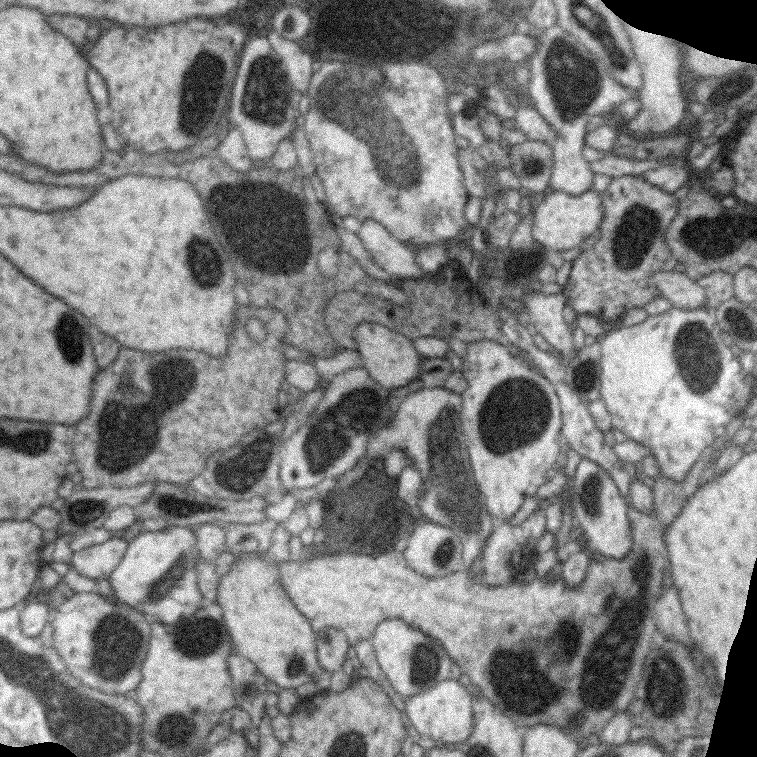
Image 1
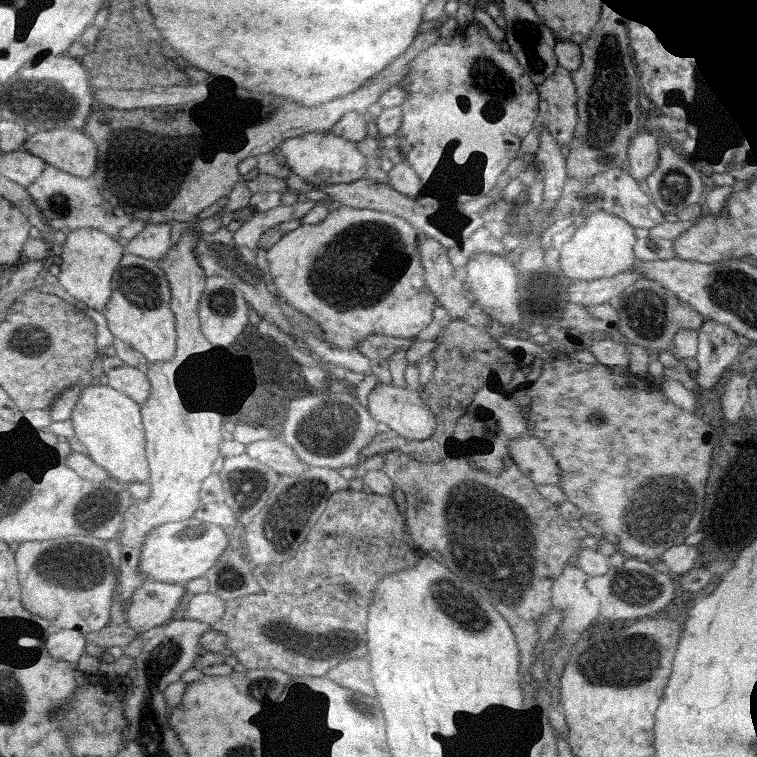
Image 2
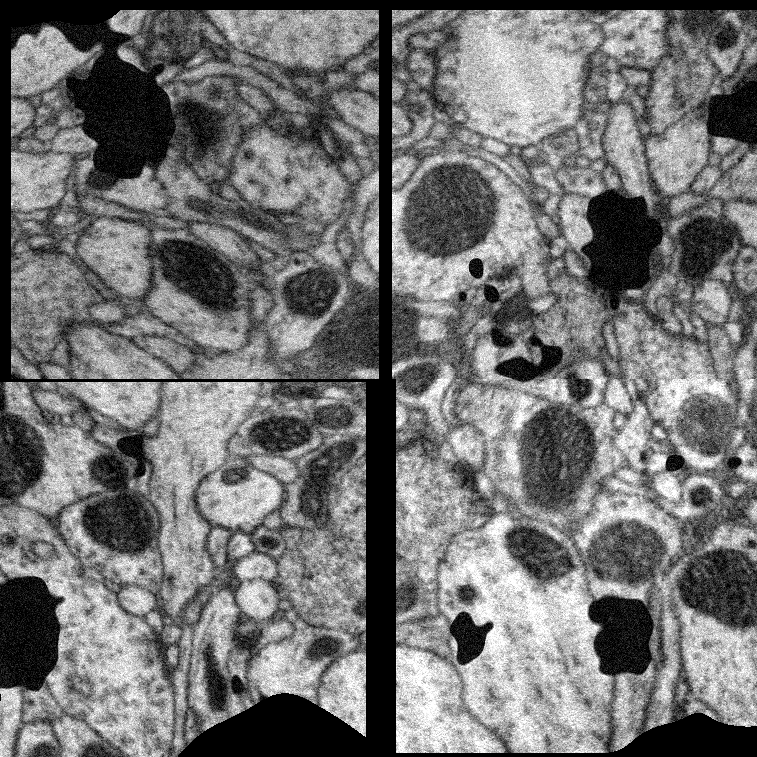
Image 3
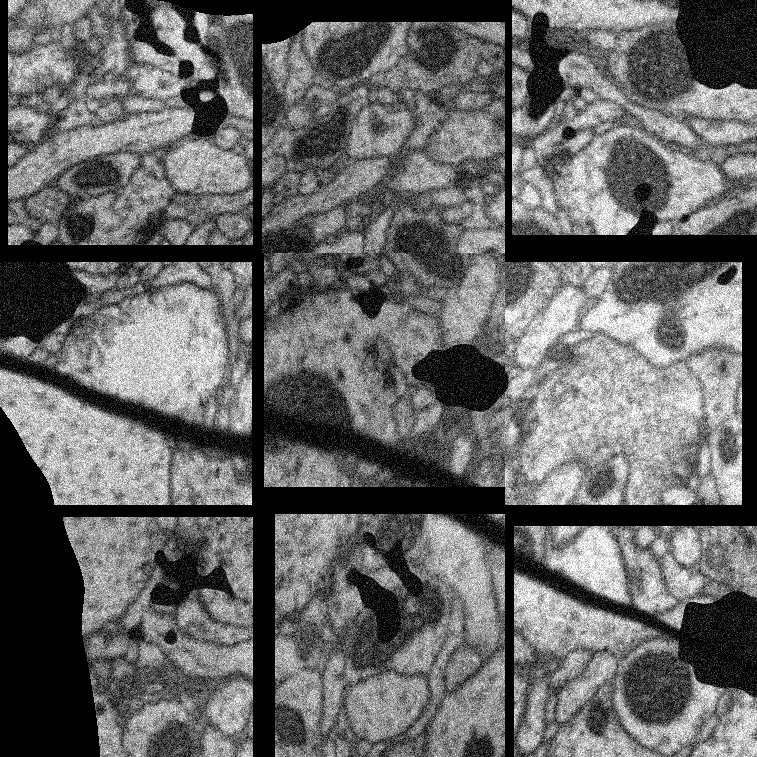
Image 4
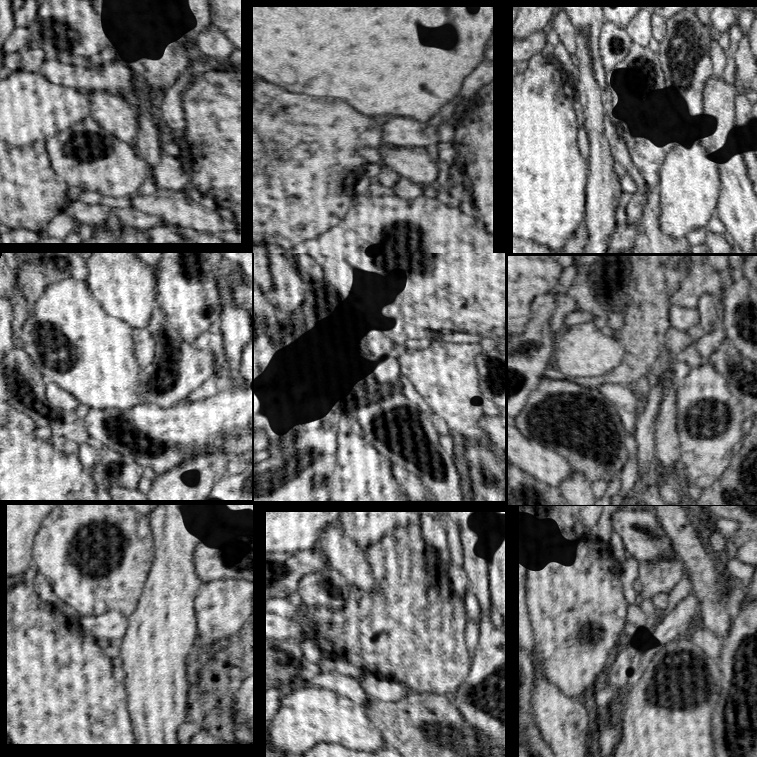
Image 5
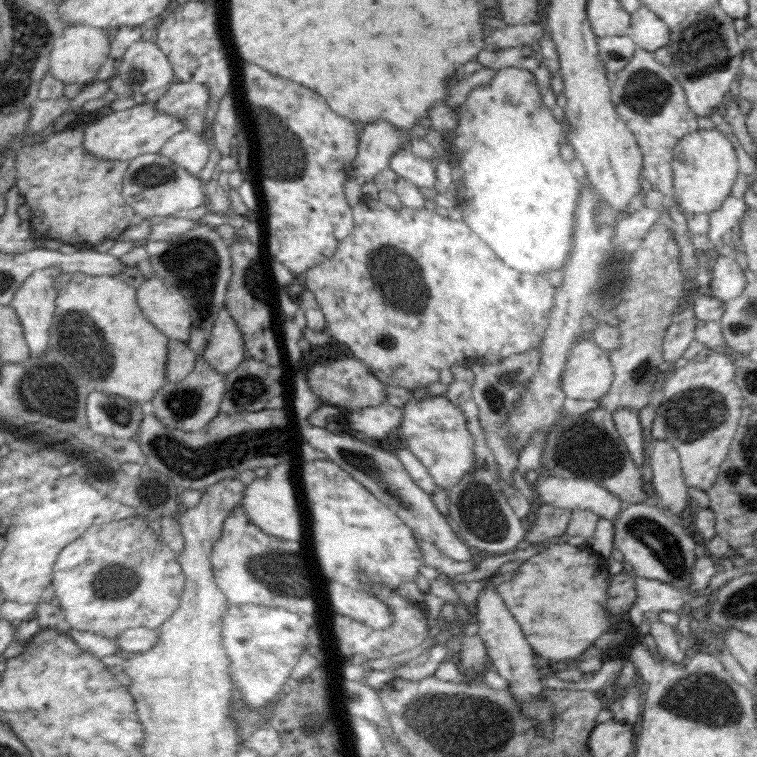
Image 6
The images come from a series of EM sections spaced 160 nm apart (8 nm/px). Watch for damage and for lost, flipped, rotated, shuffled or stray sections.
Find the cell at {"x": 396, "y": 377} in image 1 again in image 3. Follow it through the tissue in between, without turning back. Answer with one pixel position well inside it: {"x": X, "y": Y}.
{"x": 496, "y": 355}

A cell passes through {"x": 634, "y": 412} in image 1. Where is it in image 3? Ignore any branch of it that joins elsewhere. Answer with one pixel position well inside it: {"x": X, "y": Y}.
{"x": 508, "y": 76}

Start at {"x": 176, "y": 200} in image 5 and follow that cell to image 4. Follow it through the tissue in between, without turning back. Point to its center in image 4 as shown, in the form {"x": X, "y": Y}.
{"x": 333, "y": 685}

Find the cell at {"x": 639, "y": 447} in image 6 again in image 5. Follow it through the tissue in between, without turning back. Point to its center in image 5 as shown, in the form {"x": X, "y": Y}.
{"x": 626, "y": 401}

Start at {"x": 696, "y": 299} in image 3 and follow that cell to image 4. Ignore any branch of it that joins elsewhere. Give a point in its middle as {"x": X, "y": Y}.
{"x": 377, "y": 131}

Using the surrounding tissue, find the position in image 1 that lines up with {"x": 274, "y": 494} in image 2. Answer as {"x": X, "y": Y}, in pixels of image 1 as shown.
{"x": 247, "y": 466}

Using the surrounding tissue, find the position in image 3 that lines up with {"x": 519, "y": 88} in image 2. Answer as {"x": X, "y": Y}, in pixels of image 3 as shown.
{"x": 557, "y": 17}

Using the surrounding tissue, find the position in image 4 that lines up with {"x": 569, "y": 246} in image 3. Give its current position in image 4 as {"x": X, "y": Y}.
{"x": 321, "y": 281}

